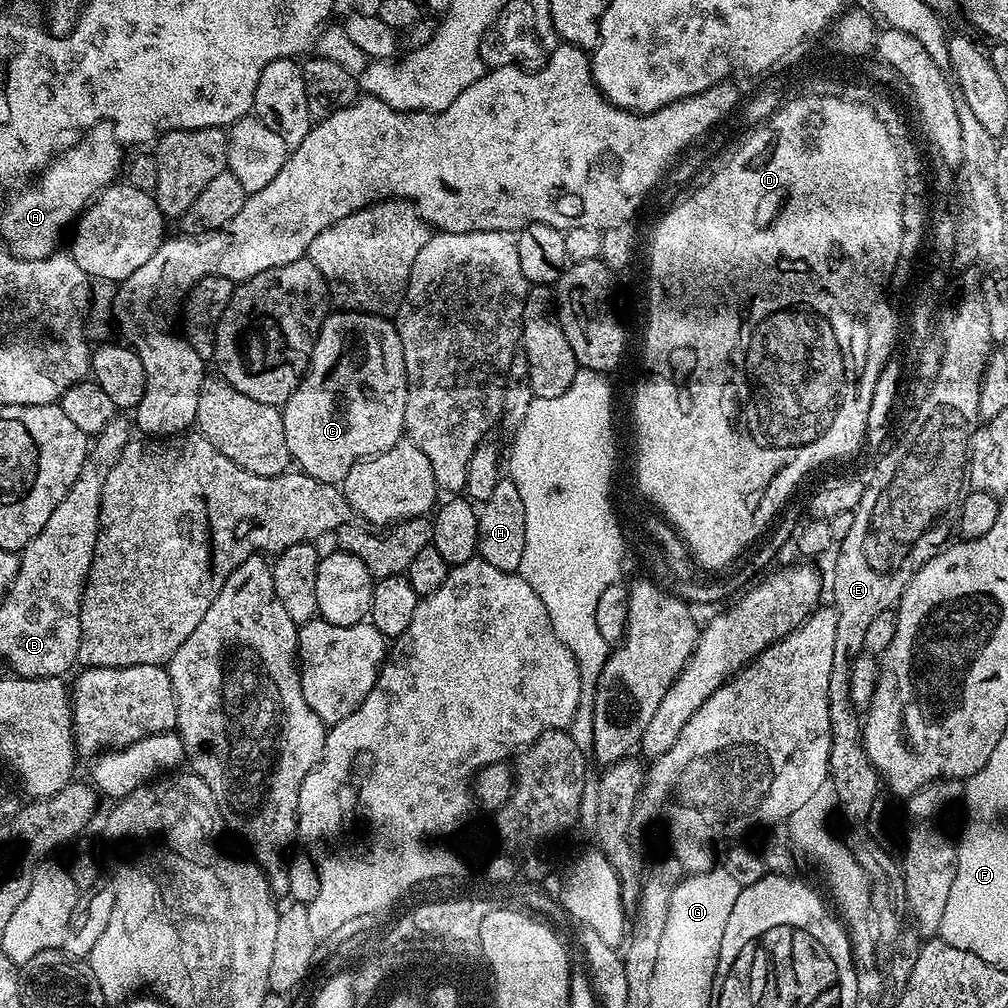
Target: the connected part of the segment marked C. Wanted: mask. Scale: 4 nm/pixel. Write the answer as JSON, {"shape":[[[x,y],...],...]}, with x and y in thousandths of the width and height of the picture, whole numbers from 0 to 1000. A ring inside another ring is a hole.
{"shape":[[[337,308],[337,327],[333,327],[333,321],[320,321],[316,322],[315,328],[313,330],[312,336],[308,341],[308,351],[317,351],[317,353],[327,353],[327,351],[343,351],[343,347],[345,347],[345,343],[353,343],[351,345],[351,349],[349,349],[349,353],[343,357],[339,357],[339,363],[335,363],[335,371],[331,369],[325,377],[315,377],[315,379],[312,379],[312,375],[308,375],[305,372],[299,376],[298,380],[294,382],[294,386],[290,388],[286,392],[286,396],[282,398],[280,402],[280,412],[282,415],[282,430],[284,431],[284,442],[286,443],[286,451],[289,453],[291,457],[294,456],[296,459],[297,467],[304,469],[305,472],[311,472],[313,469],[313,460],[319,460],[319,464],[321,466],[329,466],[329,470],[331,470],[331,466],[335,468],[335,470],[343,471],[347,466],[347,462],[351,462],[355,457],[361,456],[365,452],[373,452],[376,448],[382,448],[383,446],[387,446],[387,442],[391,442],[398,437],[401,433],[401,390],[403,388],[402,382],[399,380],[399,373],[396,368],[393,369],[385,369],[385,357],[381,354],[381,337],[390,337],[394,336],[393,332],[393,321],[390,318],[385,317],[376,317],[378,314],[373,312],[366,312],[360,308],[355,308],[355,323],[353,323],[353,327],[349,329],[349,331],[343,331],[341,333],[341,308]],[[351,357],[357,357],[357,363],[349,363],[351,361]]]}

